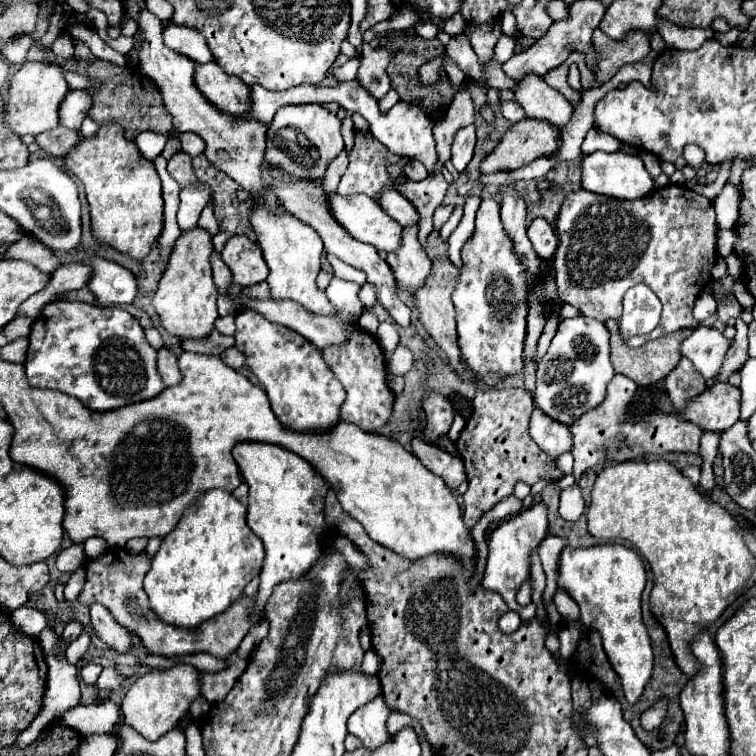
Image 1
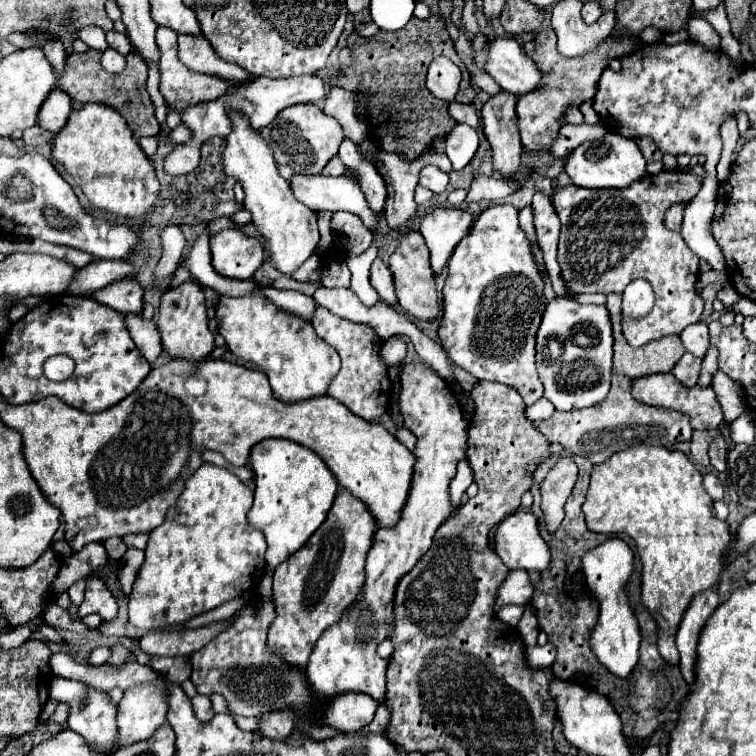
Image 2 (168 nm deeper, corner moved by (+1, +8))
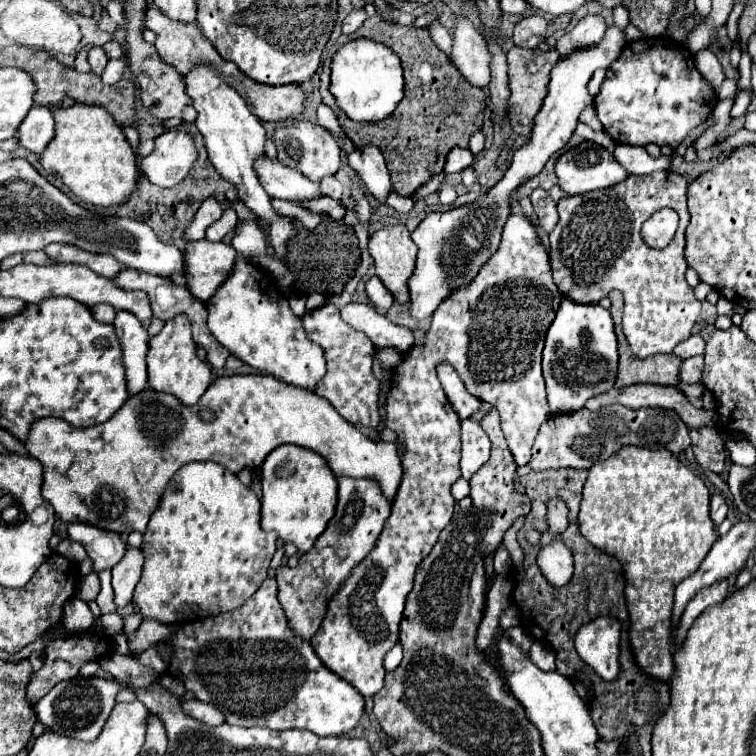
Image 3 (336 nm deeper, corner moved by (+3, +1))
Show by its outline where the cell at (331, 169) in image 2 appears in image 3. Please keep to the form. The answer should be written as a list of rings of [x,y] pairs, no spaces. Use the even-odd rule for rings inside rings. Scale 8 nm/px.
[[[329,175],[329,177],[321,179],[319,185],[321,185],[323,195],[333,197],[333,199],[337,199],[337,201],[343,201],[343,185],[339,183],[339,179],[337,179],[335,175]]]

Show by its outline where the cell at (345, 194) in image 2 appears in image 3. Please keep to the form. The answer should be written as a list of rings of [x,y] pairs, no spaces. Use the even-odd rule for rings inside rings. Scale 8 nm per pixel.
[[[269,157],[259,159],[255,171],[265,191],[277,199],[285,199],[295,205],[301,205],[323,197],[319,183],[305,179],[305,175],[281,165],[277,159],[269,159]]]

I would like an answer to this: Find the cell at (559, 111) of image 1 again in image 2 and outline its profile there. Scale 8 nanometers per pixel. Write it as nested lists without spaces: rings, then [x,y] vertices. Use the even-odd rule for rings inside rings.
[[[497,36],[489,46],[485,72],[507,92],[517,96],[539,88],[539,70],[513,38]]]

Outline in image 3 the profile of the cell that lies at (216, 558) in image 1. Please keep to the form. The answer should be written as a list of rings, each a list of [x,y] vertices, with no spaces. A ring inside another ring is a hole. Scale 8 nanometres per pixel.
[[[195,461],[181,467],[167,485],[161,505],[151,515],[149,527],[143,535],[141,551],[145,555],[145,565],[133,593],[133,605],[139,607],[143,619],[179,623],[195,615],[197,621],[243,605],[265,581],[267,561],[273,559],[277,549],[277,535],[273,531],[265,533],[259,527],[259,507],[261,503],[255,491],[243,485],[237,475],[219,463]]]

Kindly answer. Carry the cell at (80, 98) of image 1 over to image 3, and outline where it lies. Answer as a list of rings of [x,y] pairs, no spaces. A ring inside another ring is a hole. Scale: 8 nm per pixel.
[[[33,107],[29,111],[29,119],[21,123],[17,137],[21,147],[41,155],[55,137],[55,119],[51,107]]]

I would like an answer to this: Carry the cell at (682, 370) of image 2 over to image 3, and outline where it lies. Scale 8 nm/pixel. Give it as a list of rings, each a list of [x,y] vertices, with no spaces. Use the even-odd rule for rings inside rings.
[[[689,357],[681,365],[679,379],[681,383],[699,383],[701,371],[703,371],[703,357]]]

